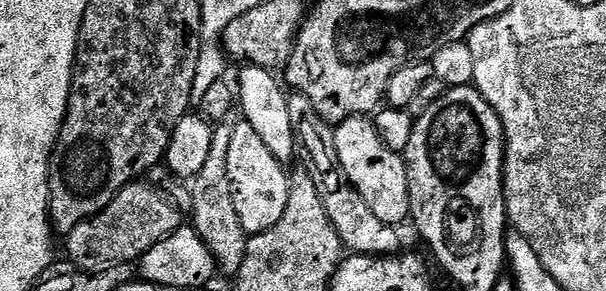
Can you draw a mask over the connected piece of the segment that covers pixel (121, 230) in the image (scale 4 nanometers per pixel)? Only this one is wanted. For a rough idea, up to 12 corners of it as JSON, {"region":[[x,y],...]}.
{"region":[[148,181],[67,235],[81,271],[135,264],[182,226]]}

